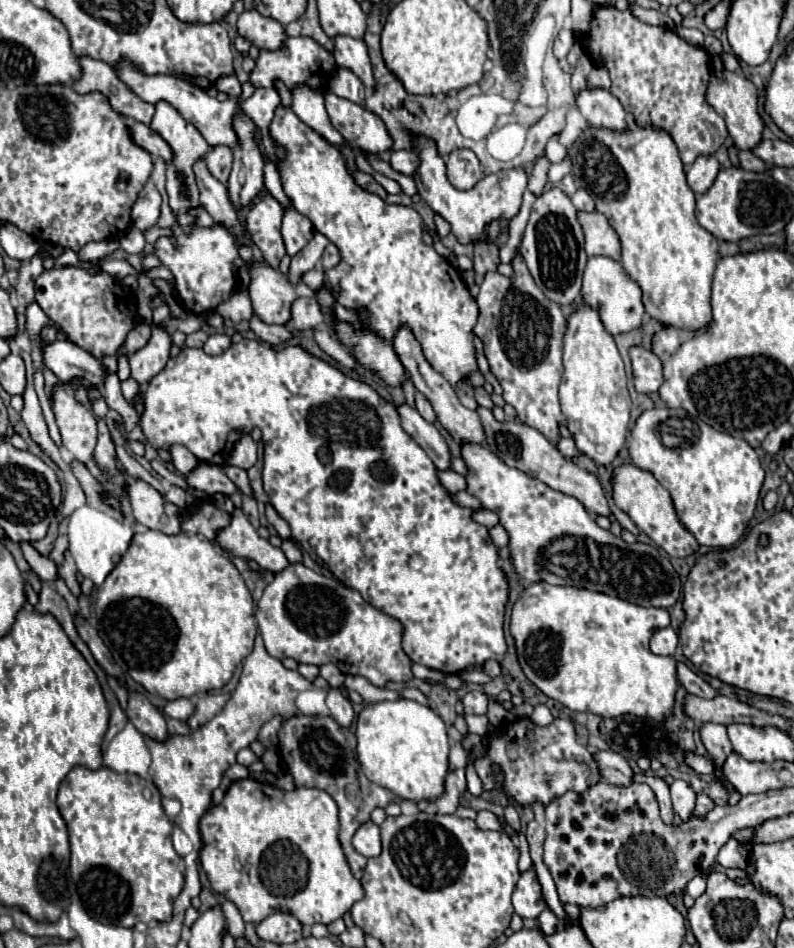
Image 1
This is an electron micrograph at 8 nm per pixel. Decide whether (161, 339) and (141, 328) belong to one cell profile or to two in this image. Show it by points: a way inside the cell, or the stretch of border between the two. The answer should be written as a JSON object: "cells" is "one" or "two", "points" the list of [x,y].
{"cells":"two","points":[[127,355],[137,353],[140,349],[142,349],[142,347],[145,347],[148,344],[148,341],[151,337],[151,325]]}

